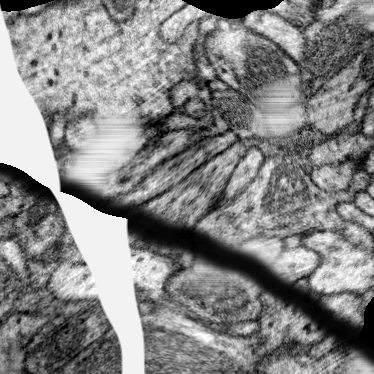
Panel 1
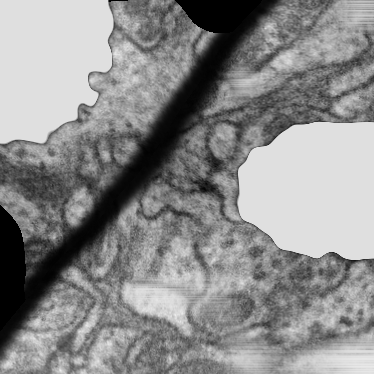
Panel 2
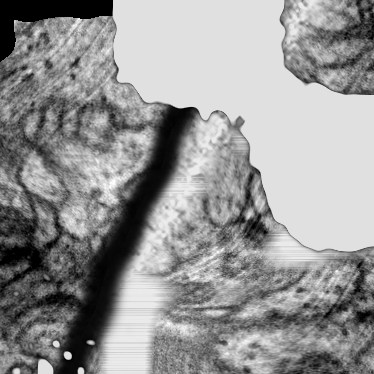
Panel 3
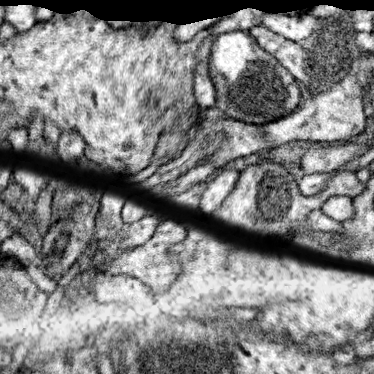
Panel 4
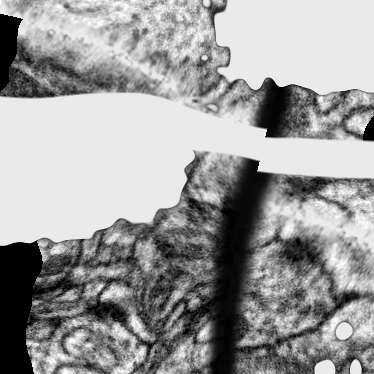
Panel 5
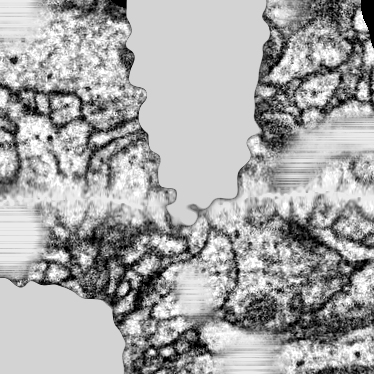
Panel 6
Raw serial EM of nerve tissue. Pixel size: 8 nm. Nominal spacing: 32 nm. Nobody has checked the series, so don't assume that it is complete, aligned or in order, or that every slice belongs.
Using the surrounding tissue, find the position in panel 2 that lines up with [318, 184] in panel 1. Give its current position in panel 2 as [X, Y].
[338, 114]

